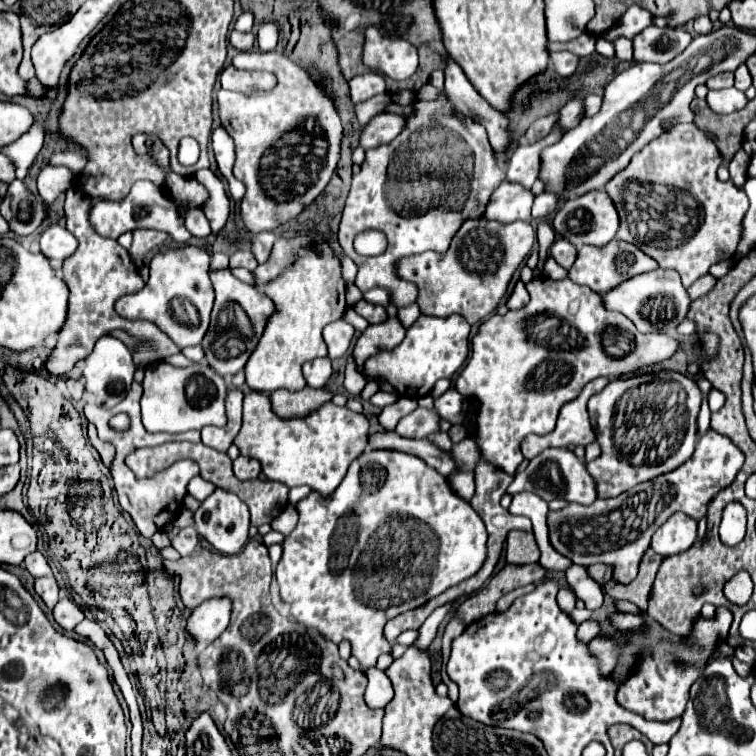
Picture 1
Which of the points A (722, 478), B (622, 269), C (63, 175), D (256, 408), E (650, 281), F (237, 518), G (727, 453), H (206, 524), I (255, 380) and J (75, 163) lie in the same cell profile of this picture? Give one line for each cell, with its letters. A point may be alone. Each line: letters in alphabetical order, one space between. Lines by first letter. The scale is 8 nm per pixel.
A G
B
C
D
E
F H
I
J

